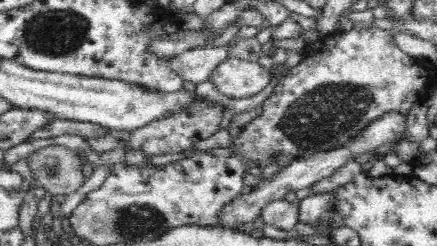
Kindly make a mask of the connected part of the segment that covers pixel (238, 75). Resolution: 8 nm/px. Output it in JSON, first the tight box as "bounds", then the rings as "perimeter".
{"bounds":[209,58,273,99],"perimeter":[[[227,58],[209,78],[217,91],[231,99],[253,97],[273,82],[271,69],[240,58]]]}

